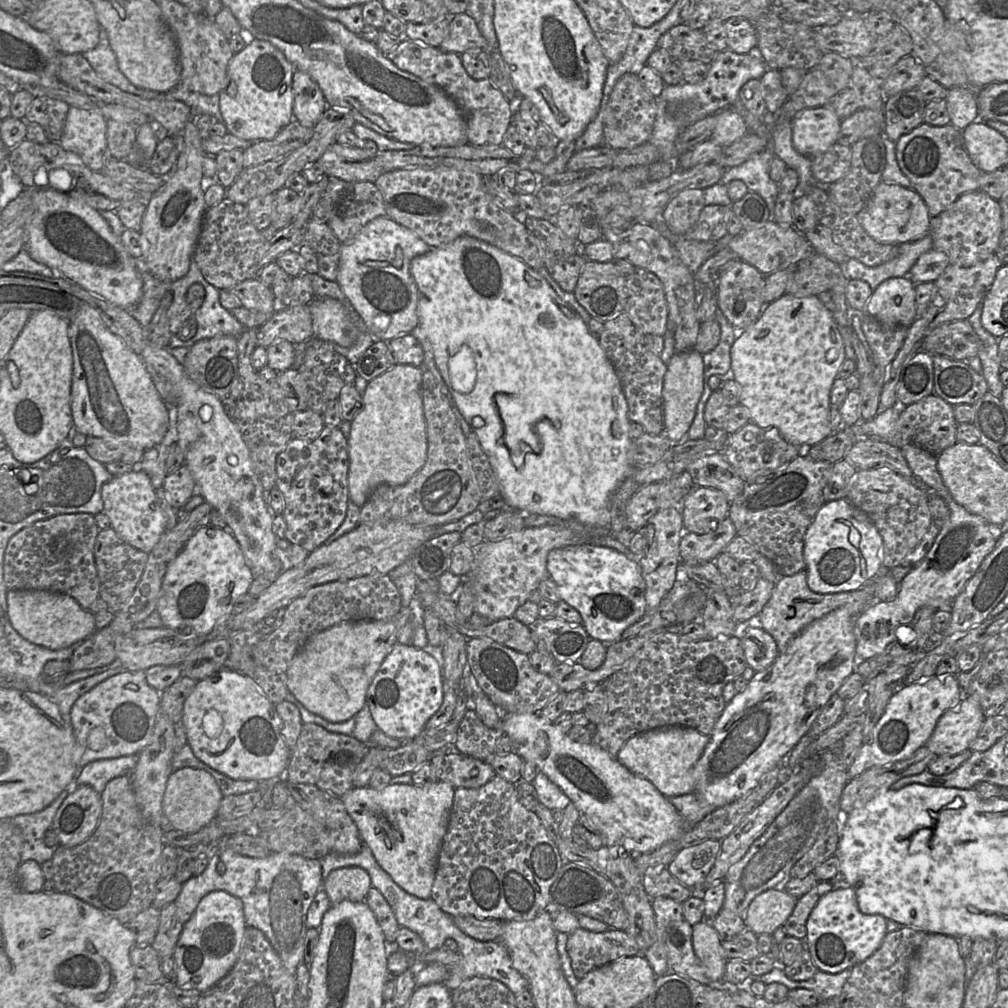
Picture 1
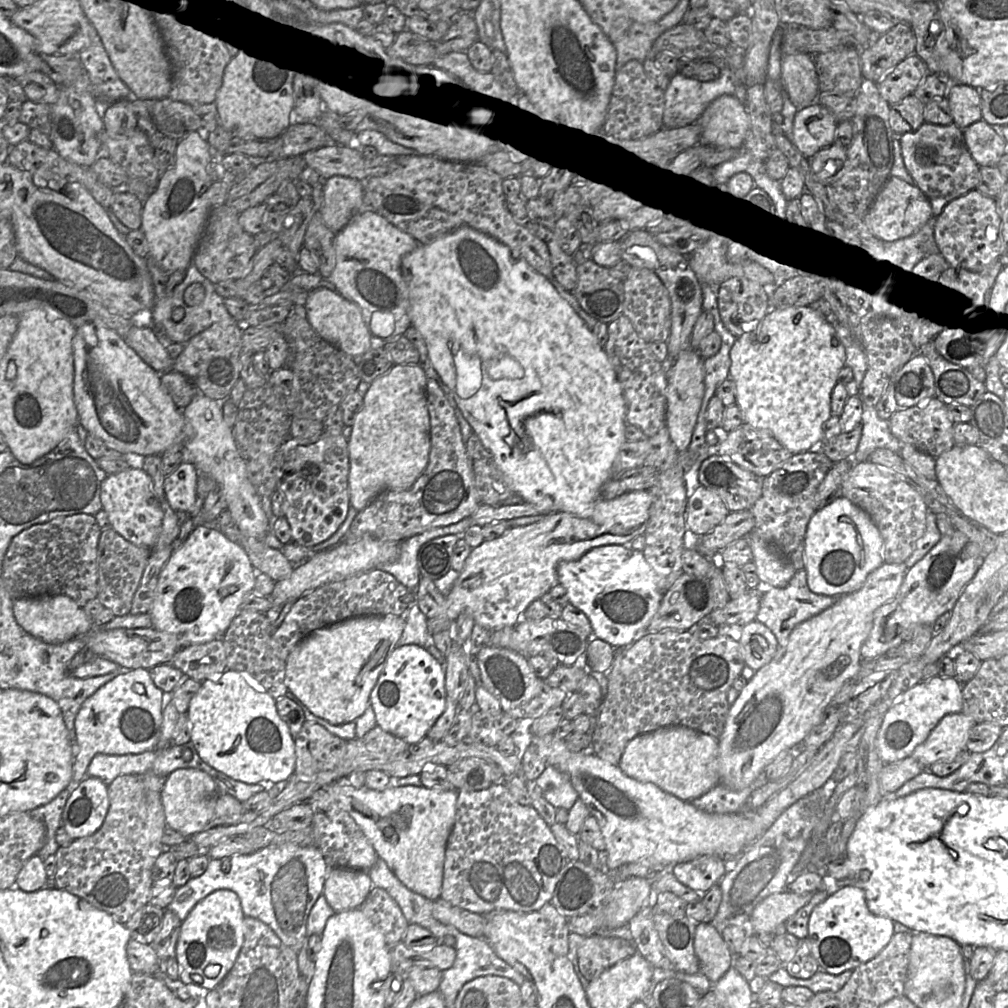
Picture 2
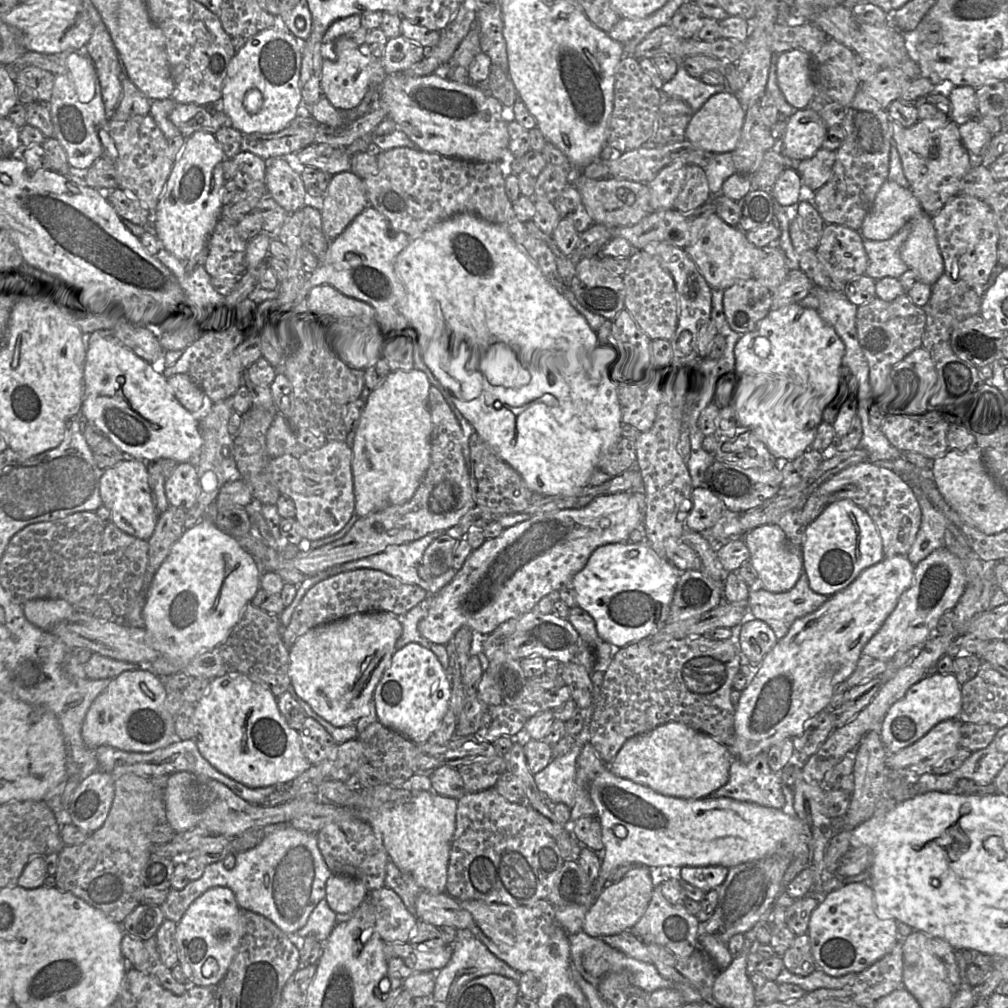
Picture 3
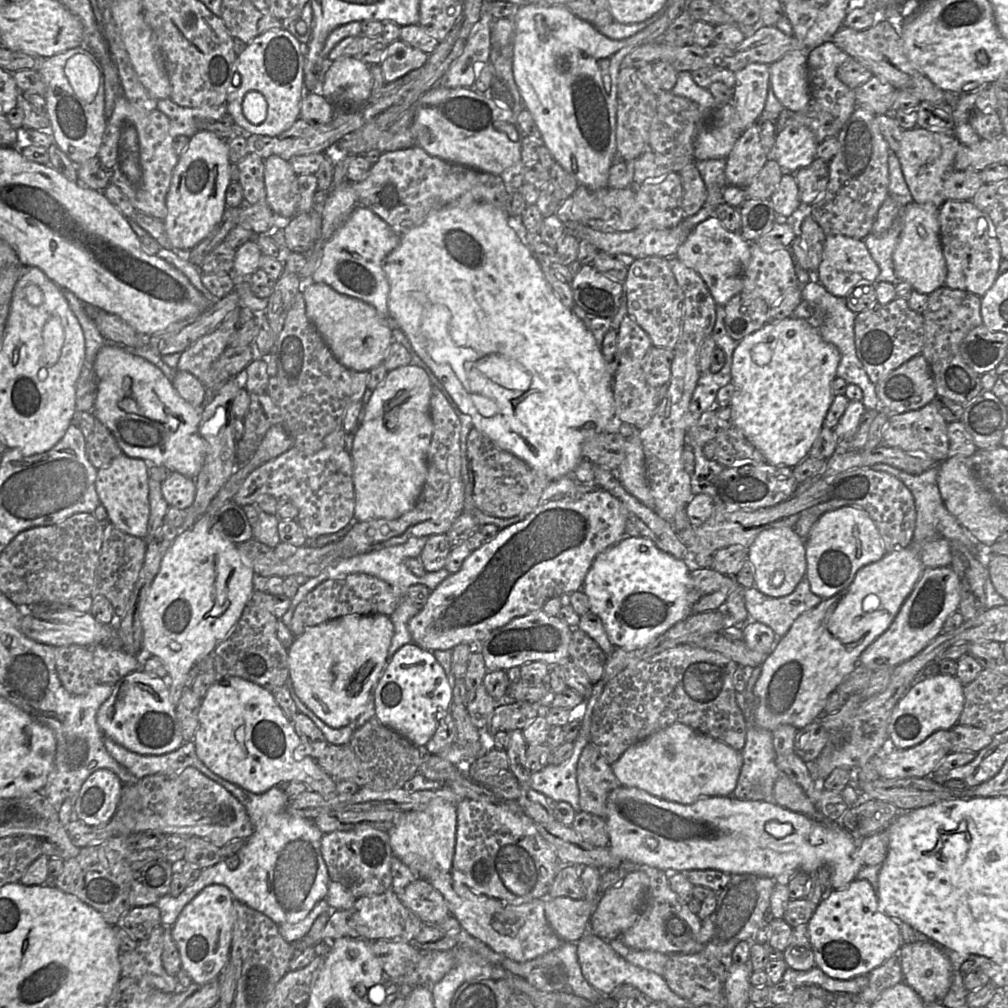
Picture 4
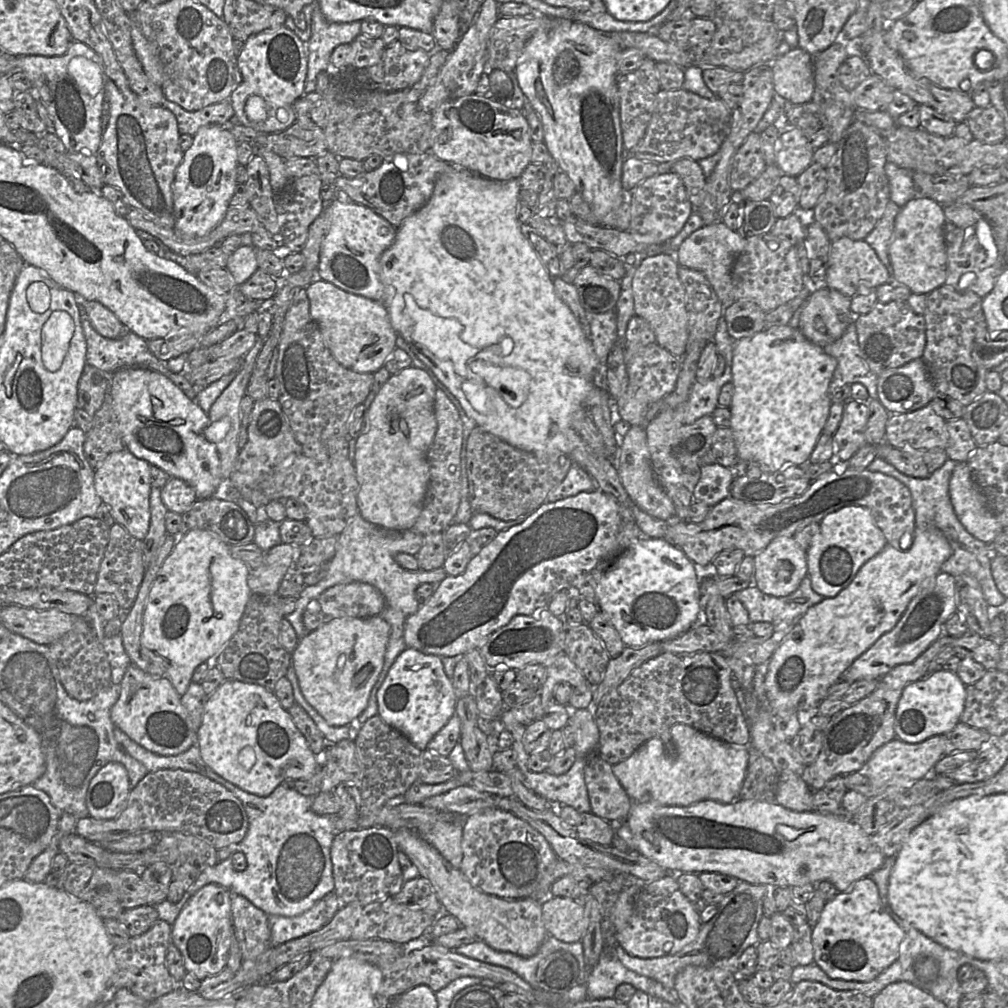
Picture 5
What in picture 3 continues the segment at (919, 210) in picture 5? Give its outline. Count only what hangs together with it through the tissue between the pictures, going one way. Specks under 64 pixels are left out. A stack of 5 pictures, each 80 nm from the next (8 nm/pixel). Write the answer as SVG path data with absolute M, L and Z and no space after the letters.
M922 212L911 221L913 222L913 229L902 247L901 257L909 269L912 269L916 273L918 281L932 286L945 272L944 261L939 250L933 218L927 213Z

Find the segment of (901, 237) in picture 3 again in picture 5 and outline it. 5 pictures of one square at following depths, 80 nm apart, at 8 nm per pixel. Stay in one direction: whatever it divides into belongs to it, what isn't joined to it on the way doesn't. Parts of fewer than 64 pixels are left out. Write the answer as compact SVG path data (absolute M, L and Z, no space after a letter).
M889 201L882 218L864 240L875 250L881 262L886 266L893 280L893 268L889 256L889 246L894 232L895 220L900 207Z

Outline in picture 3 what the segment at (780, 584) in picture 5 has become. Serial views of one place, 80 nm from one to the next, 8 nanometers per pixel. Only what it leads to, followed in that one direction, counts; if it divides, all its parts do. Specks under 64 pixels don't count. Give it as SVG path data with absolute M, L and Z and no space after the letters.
M777 524L761 525L744 536L745 543L750 551L750 558L757 572L760 587L772 592L782 593L791 590L803 573L802 547L790 543Z

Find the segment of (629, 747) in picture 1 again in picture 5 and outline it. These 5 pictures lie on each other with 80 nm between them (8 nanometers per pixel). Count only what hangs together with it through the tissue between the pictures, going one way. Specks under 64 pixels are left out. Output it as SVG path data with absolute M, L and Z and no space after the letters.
M676 723L642 744L626 760L612 765L612 771L634 803L688 806L702 800L731 803L743 786L750 753L747 745L730 744L687 724Z

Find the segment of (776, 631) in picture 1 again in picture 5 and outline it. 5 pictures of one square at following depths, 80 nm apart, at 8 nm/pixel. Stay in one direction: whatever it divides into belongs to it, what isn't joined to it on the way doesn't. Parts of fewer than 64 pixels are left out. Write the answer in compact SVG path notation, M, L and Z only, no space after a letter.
M808 575L796 591L785 597L767 595L756 586L742 589L734 595L745 606L751 623L769 622L775 631L797 623L809 608L825 599L812 589Z

